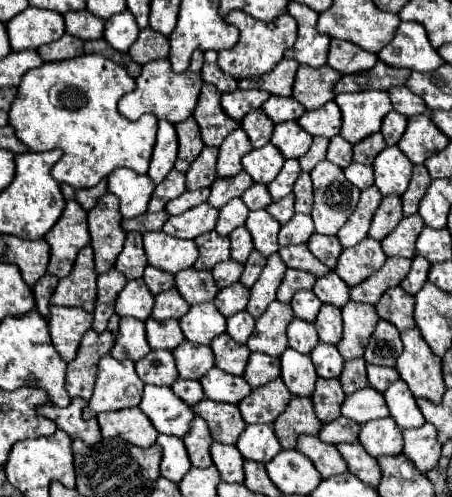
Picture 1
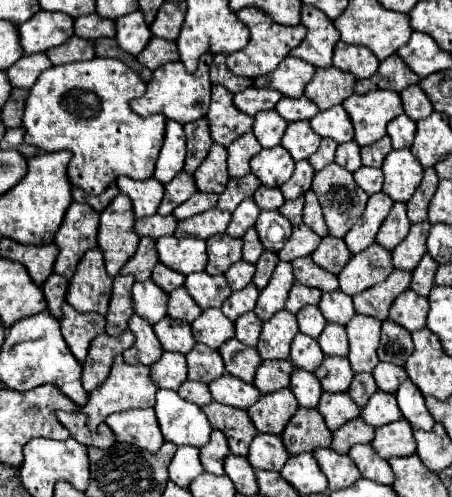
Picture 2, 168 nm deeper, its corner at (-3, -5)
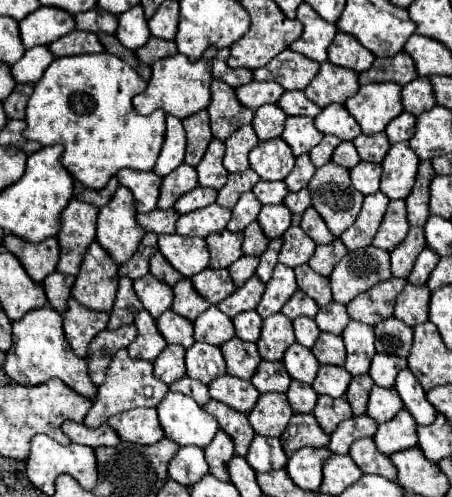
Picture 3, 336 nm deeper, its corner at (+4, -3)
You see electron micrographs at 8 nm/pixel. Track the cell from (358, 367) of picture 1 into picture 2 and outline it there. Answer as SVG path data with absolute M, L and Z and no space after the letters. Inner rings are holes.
M363 372L363 374L355 374L355 376L353 376L353 382L351 382L351 386L349 386L347 392L349 392L349 396L355 400L355 404L357 404L359 408L363 408L363 402L367 402L369 396L371 396L375 390L377 390L377 384L375 384L373 376L367 374L367 372Z

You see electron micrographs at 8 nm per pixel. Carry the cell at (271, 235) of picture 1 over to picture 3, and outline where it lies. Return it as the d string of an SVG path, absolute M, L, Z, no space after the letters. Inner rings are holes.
M268 204L268 206L262 206L258 222L264 234L272 240L272 238L282 236L290 228L292 212L284 204Z

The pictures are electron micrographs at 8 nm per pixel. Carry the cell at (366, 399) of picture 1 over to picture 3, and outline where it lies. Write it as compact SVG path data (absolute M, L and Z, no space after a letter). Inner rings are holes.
M382 386L372 388L370 402L368 402L368 416L374 418L378 424L394 418L394 414L398 414L398 410L402 408L404 402L398 398L396 388L382 388Z

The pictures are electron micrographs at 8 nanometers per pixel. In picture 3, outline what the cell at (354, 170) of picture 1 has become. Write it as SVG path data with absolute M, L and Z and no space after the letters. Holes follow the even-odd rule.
M360 162L356 168L350 170L354 188L366 196L380 190L380 176L382 176L382 166L374 162Z

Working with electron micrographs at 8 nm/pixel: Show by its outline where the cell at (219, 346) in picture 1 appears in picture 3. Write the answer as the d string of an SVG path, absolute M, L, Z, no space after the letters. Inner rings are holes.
M230 338L228 344L222 346L222 354L228 366L228 374L242 378L242 380L250 380L258 368L258 364L262 362L258 348L254 342L244 342L240 338Z

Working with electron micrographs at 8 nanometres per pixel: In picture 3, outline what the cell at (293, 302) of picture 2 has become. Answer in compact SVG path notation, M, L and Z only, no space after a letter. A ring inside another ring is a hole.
M296 290L296 294L282 308L282 314L288 316L290 320L296 320L298 316L314 318L316 312L318 312L318 304L310 296L306 296L302 290Z

